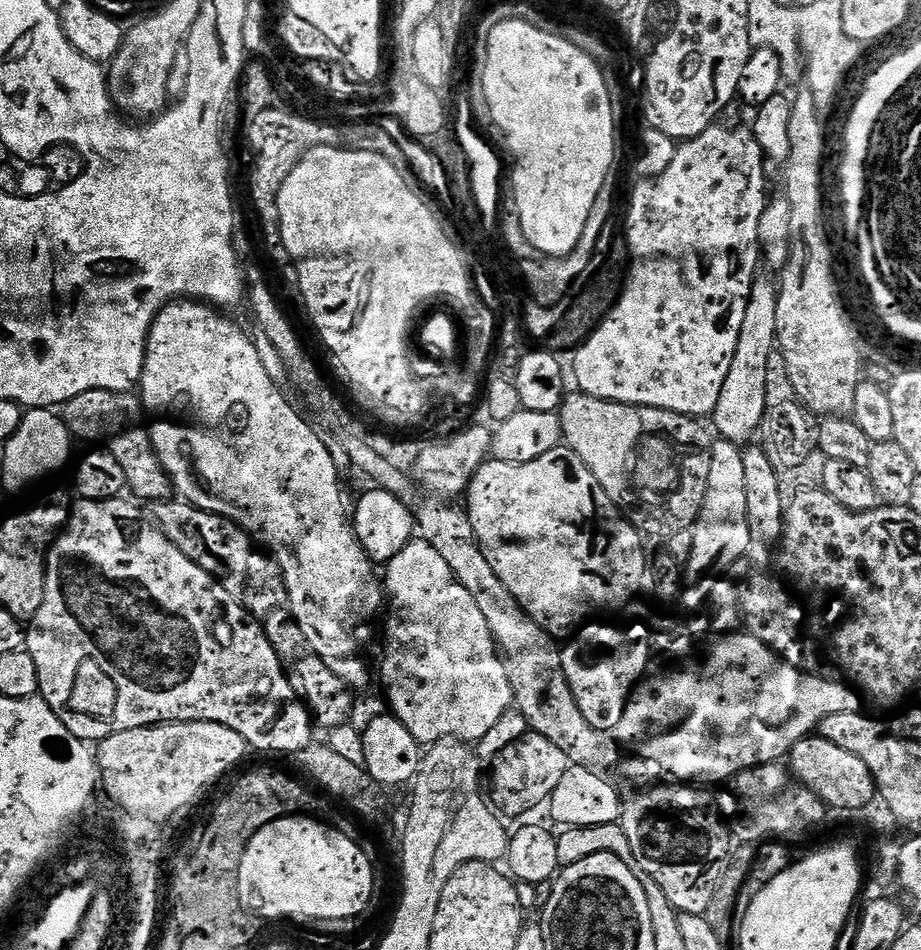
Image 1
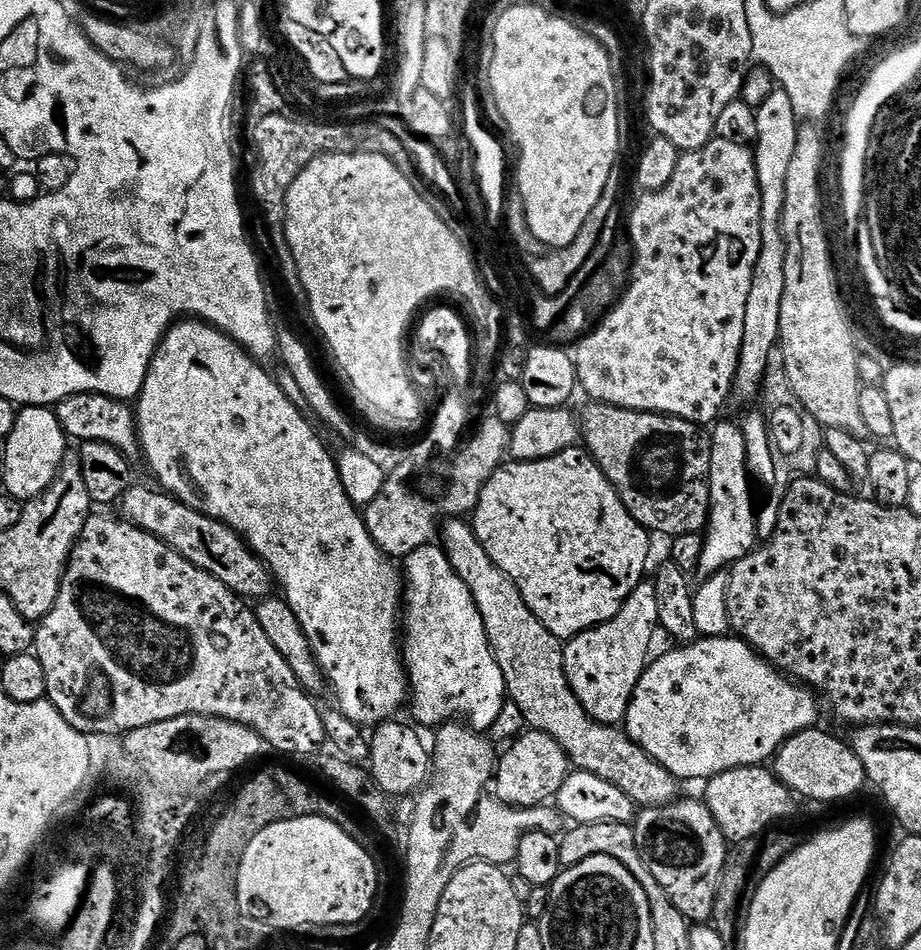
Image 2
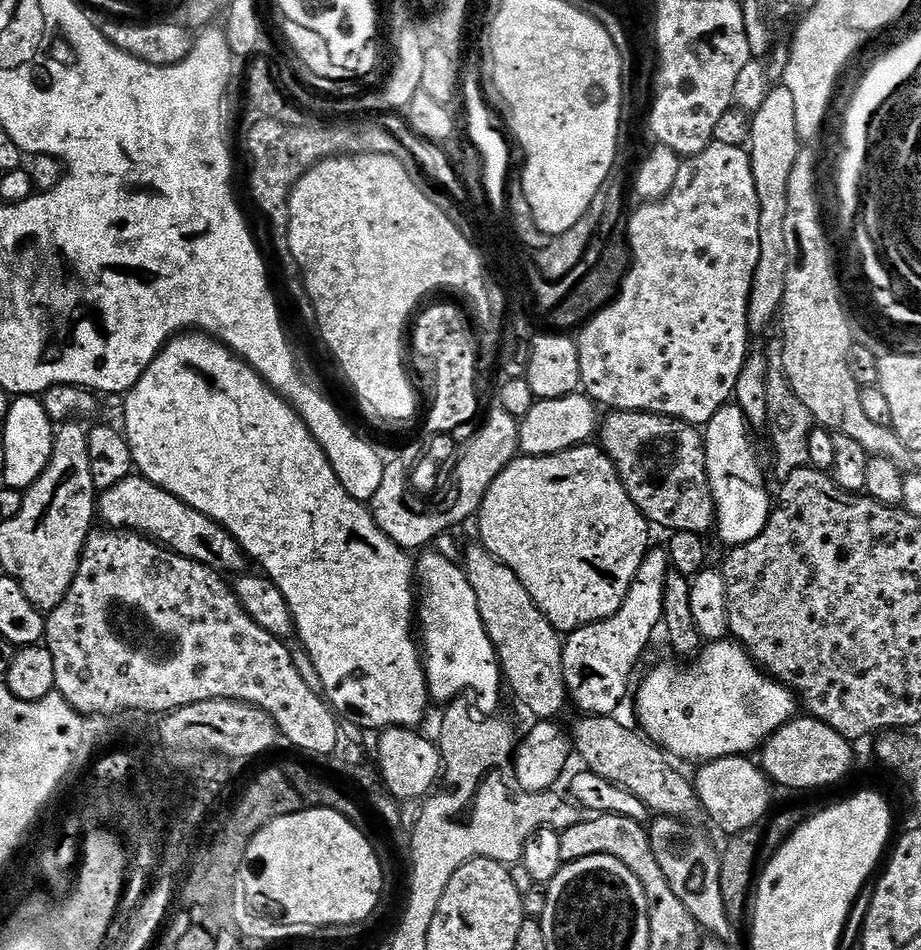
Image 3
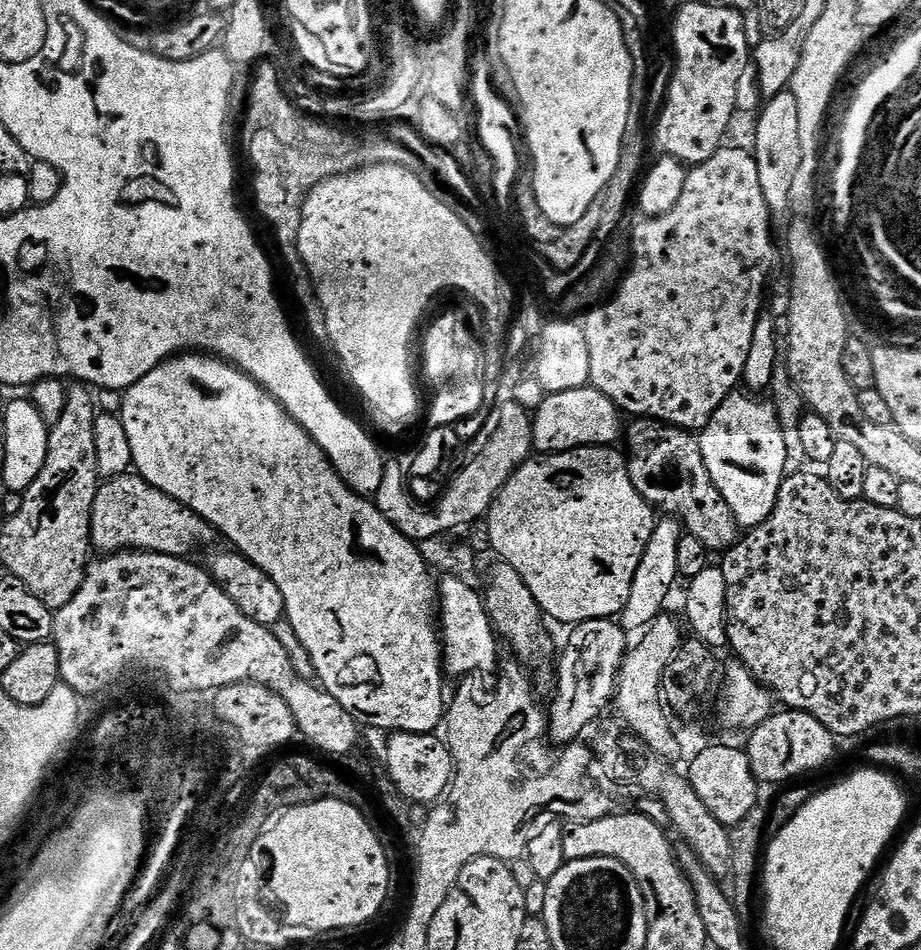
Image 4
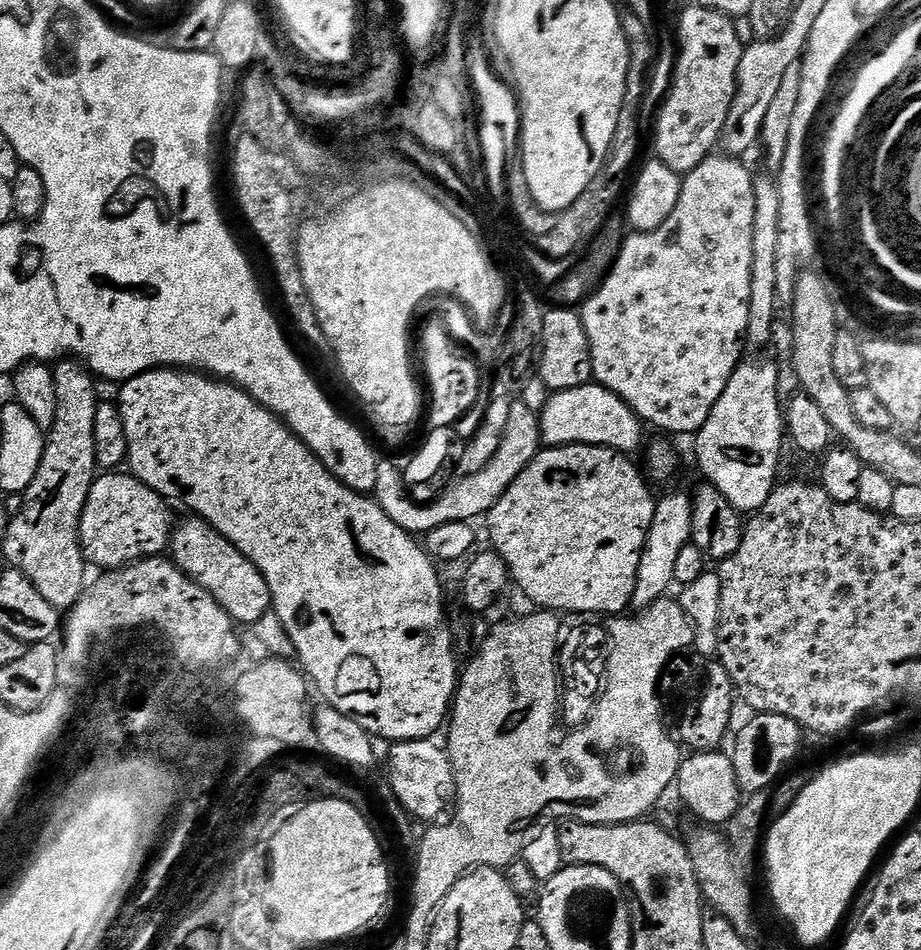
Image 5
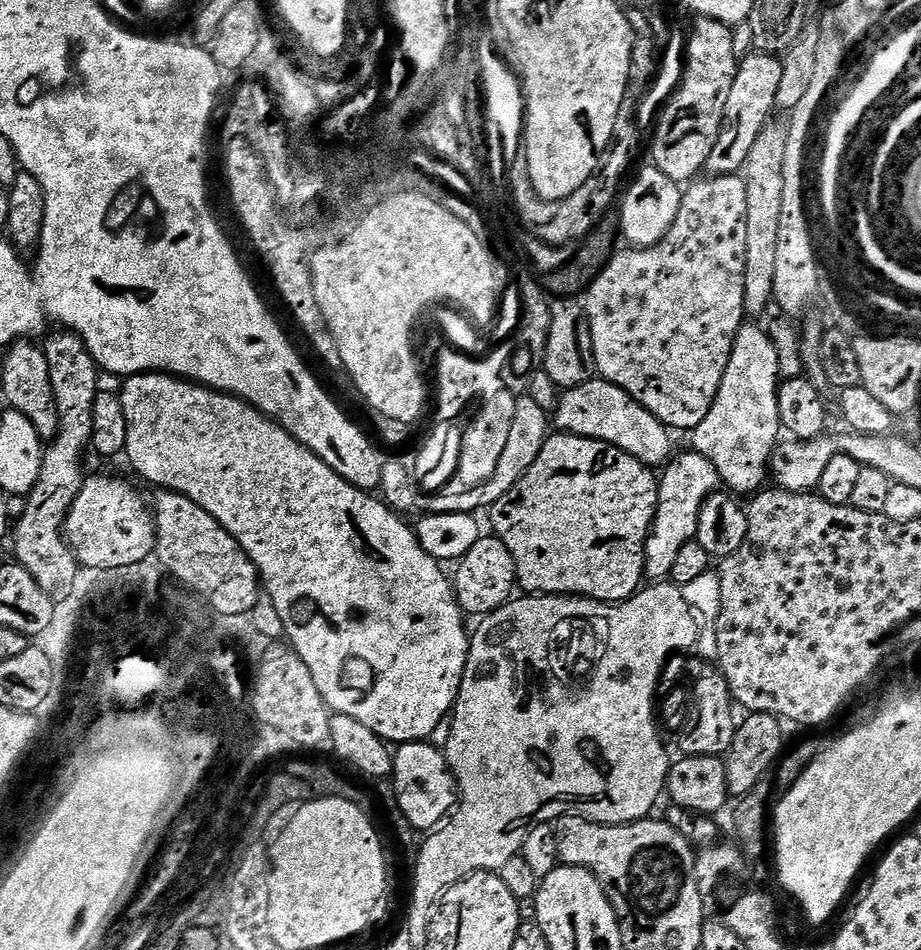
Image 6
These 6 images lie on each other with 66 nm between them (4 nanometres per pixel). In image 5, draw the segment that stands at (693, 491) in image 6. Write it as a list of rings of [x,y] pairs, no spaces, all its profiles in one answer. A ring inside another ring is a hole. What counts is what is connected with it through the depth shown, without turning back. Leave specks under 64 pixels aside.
[[[672,492],[669,496],[660,496],[656,501],[656,513],[650,522],[648,537],[638,562],[638,574],[635,575],[635,588],[631,607],[636,610],[649,608],[655,600],[665,599],[668,587],[674,584],[674,565],[682,546],[692,539],[692,496],[684,492]]]

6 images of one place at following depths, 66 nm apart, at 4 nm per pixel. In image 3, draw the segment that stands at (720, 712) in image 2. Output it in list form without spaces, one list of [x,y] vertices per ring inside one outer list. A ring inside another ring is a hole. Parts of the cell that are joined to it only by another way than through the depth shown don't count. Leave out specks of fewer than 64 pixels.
[[[731,639],[709,643],[691,662],[676,663],[680,664],[658,665],[641,682],[640,689],[636,688],[634,692],[635,723],[639,731],[669,757],[707,762],[727,756],[748,756],[763,746],[781,726],[789,724],[798,715],[798,700],[792,690],[772,679],[743,646]]]

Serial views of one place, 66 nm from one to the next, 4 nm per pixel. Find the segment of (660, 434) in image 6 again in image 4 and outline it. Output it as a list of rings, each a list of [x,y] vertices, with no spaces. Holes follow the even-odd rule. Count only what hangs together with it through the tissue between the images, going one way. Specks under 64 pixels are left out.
[[[591,386],[586,388],[579,388],[578,390],[566,390],[565,392],[553,392],[551,394],[545,395],[542,406],[535,412],[532,416],[532,447],[537,453],[540,454],[551,454],[553,452],[568,452],[572,448],[590,448],[593,446],[612,446],[617,442],[616,439],[621,439],[622,436],[622,424],[620,428],[620,419],[622,419],[622,413],[619,408],[617,408],[614,402],[610,402],[610,398],[606,398],[598,389]]]

